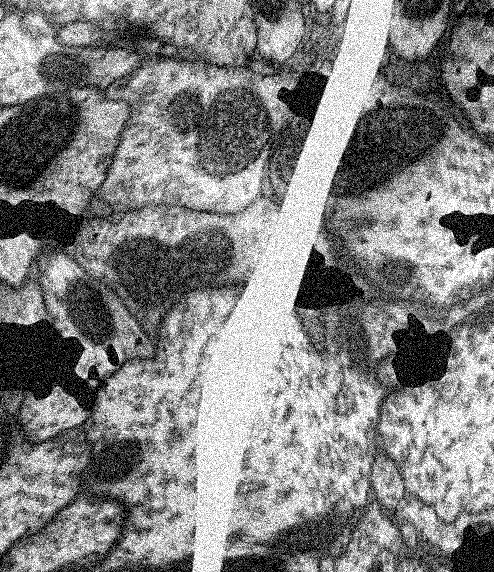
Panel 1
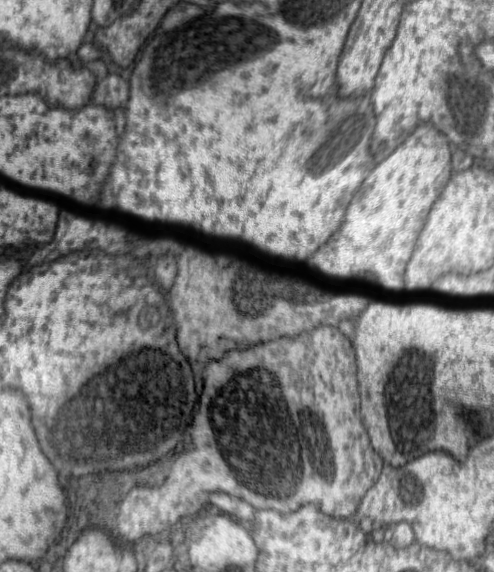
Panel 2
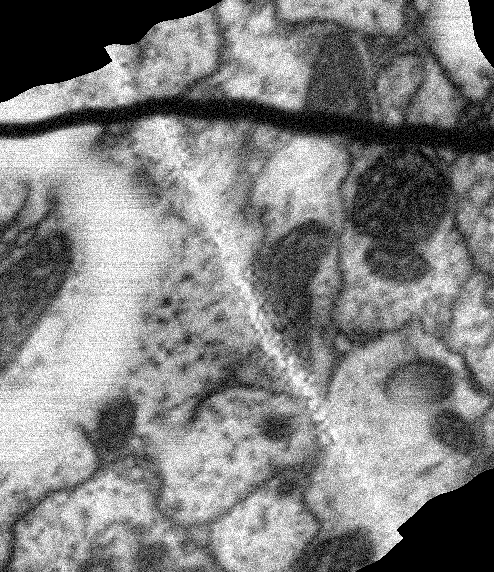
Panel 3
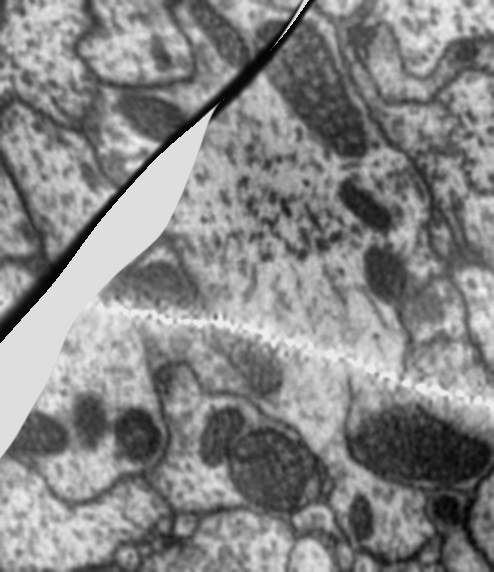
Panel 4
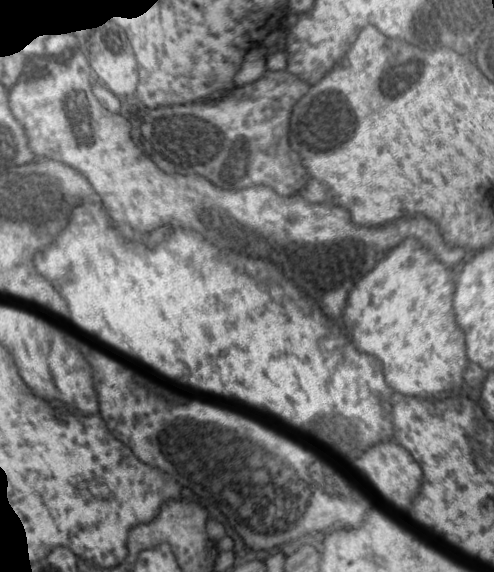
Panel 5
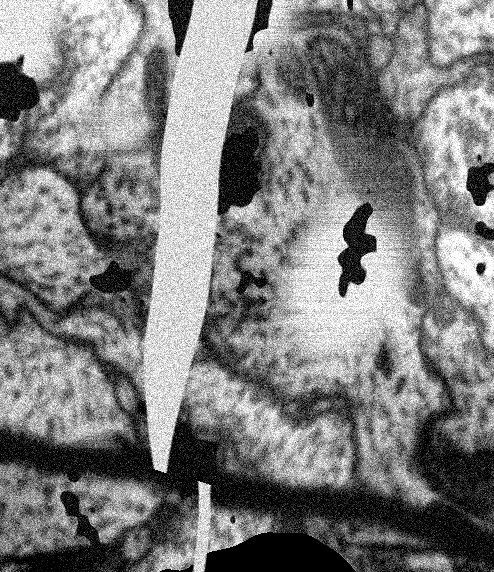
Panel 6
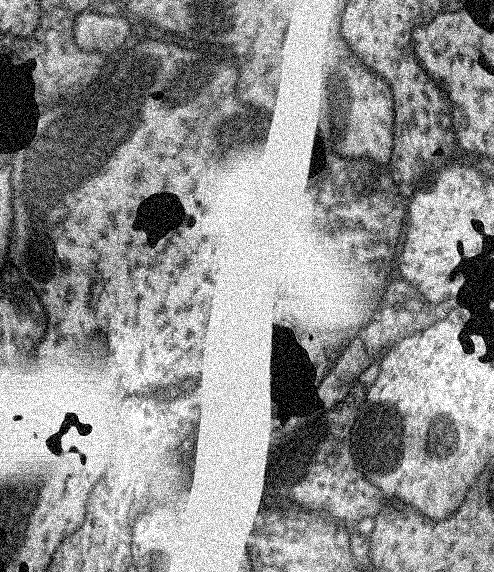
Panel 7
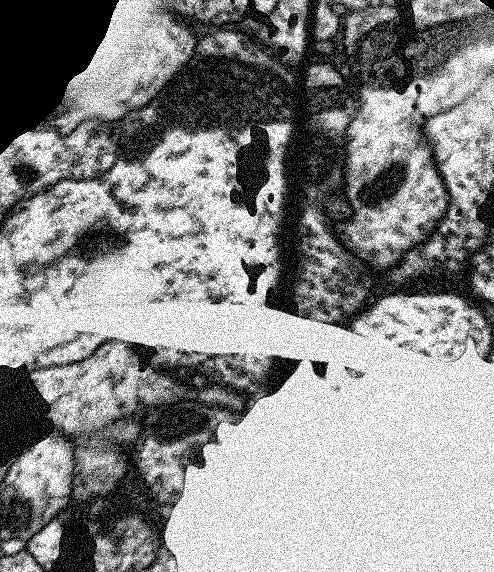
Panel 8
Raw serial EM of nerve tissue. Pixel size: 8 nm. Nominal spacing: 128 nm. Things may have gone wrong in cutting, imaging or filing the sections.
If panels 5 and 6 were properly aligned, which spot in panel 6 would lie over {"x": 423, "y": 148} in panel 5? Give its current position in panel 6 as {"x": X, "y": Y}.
{"x": 24, "y": 390}

